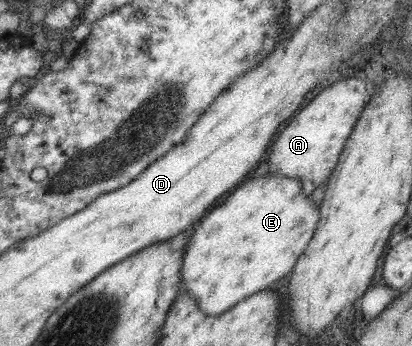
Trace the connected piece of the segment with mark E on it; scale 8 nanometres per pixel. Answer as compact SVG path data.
M265 174L258 179L250 179L244 185L236 187L228 199L214 207L208 214L205 214L195 227L194 232L188 238L186 253L182 256L181 289L183 293L192 295L196 307L204 315L220 315L234 307L238 301L242 301L249 295L262 289L267 289L272 281L285 278L292 271L294 261L306 248L316 222L319 220L319 205L308 199L302 191L300 181L294 177L276 176Z

